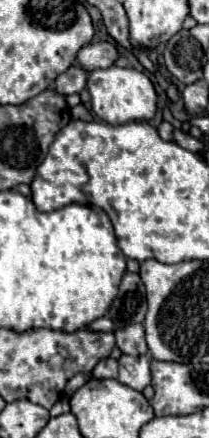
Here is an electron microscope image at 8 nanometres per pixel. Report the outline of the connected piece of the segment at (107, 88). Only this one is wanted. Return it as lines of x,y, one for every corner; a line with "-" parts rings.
107,67
89,73
87,89
91,93
93,113
107,123
127,123
127,121
149,121
157,111
157,95
149,77
131,67

